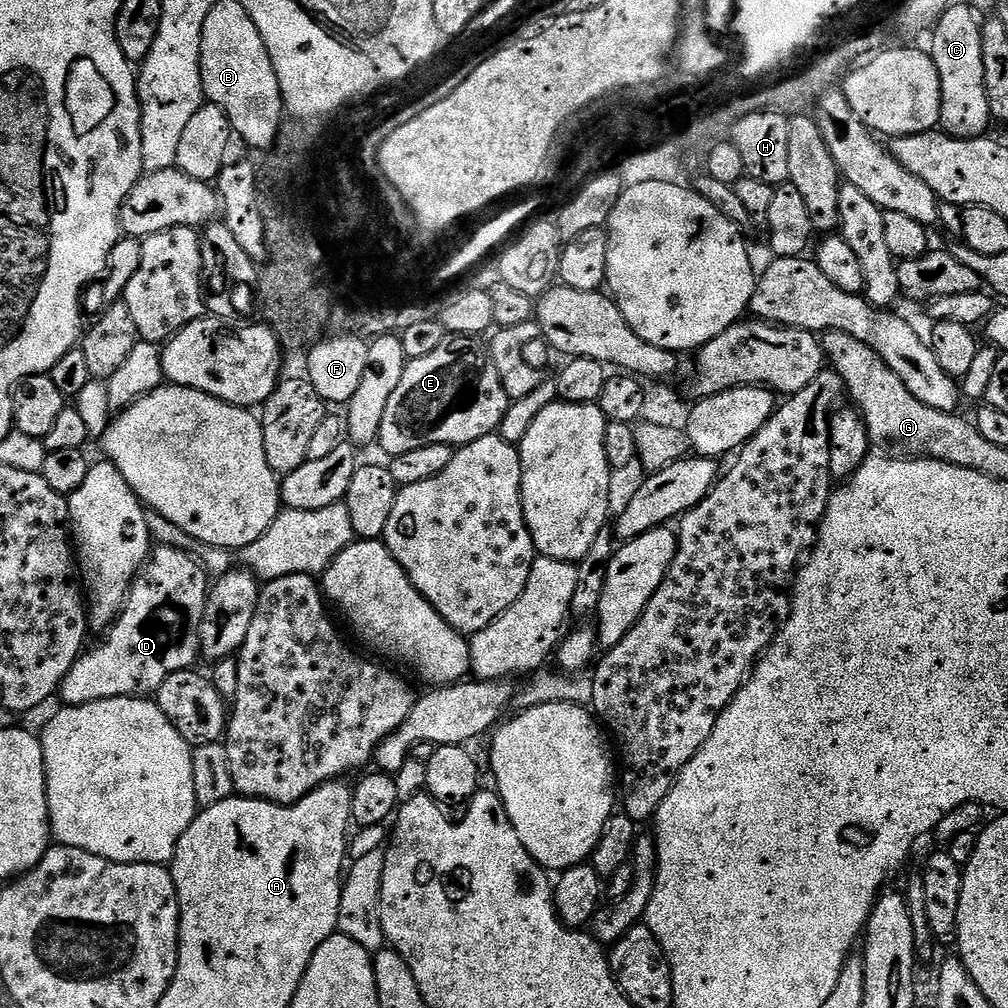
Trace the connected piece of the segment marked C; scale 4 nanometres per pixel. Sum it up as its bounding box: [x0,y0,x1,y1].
[930,3,993,140]

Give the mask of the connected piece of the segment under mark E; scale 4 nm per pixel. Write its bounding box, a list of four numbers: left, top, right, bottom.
[378,335,510,457]

